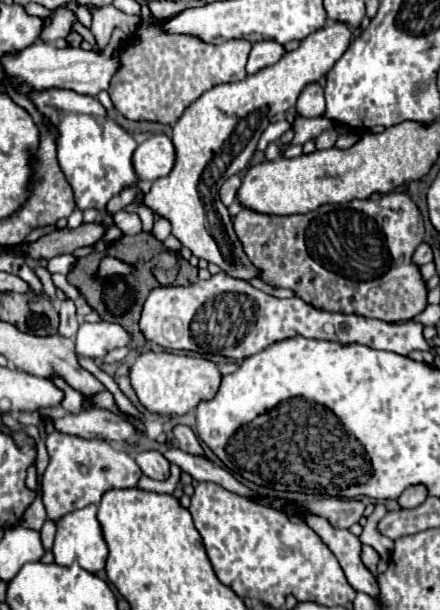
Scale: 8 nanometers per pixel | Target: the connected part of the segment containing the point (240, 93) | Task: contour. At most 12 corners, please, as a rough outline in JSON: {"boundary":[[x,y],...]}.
{"boundary":[[333,21],[279,63],[205,91],[143,203],[197,259],[261,271],[219,199],[271,119],[341,59]]}

